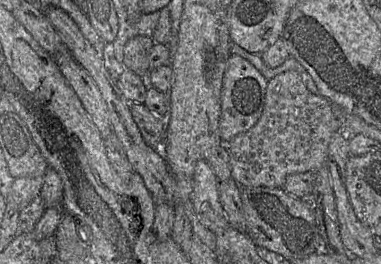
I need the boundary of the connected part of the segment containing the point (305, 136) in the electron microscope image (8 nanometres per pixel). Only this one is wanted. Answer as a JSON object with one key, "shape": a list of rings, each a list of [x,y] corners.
{"shape":[[[287,70],[281,74],[274,76],[272,79],[268,80],[265,93],[264,109],[258,122],[250,130],[237,135],[228,144],[225,144],[230,155],[231,178],[241,187],[241,189],[255,187],[282,188],[286,178],[291,174],[303,172],[318,172],[318,170],[322,166],[324,166],[329,146],[333,137],[336,134],[341,134],[341,125],[343,125],[343,113],[344,112],[339,107],[332,104],[325,97],[311,93],[296,71]]]}

